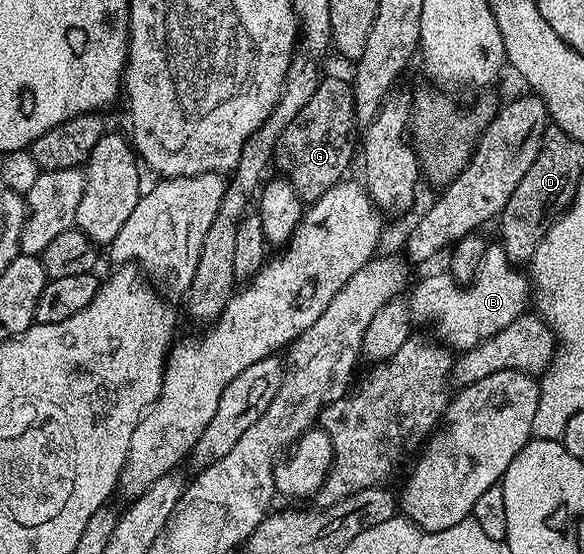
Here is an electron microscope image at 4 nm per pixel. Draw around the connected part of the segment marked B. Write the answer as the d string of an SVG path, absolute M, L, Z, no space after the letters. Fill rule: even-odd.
M495 245L485 246L484 256L478 265L478 273L473 277L472 282L467 285L461 285L447 273L441 275L428 275L416 288L413 286L412 299L407 300L409 312L417 324L436 323L435 338L443 346L456 353L463 353L474 349L482 341L494 337L496 333L502 333L506 325L518 321L520 315L525 314L530 307L530 279L527 274L524 275L519 266L506 257L503 246Z

